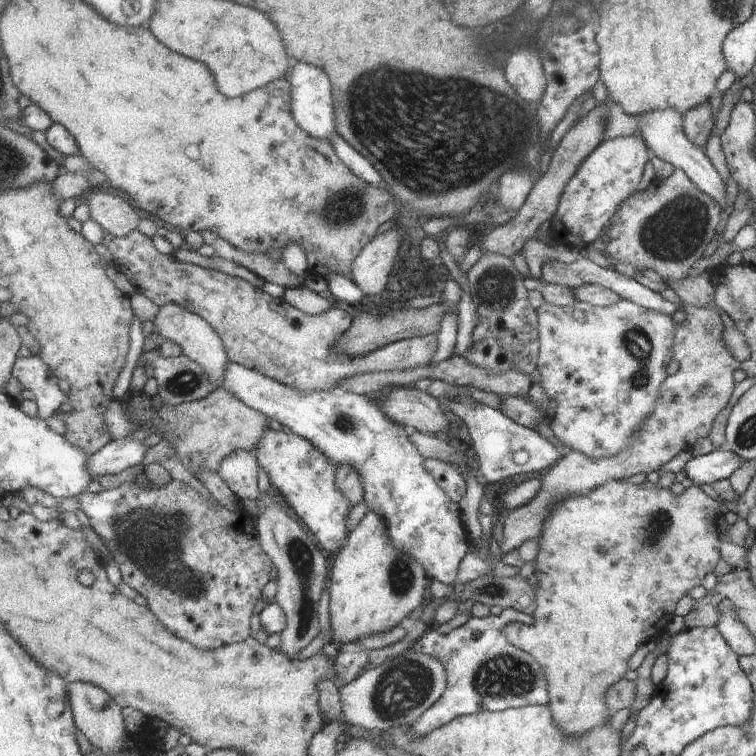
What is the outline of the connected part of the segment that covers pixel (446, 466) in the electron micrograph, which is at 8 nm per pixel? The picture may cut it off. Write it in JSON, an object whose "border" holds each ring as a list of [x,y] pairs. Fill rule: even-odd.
{"border":[[[438,459],[425,460],[425,468],[429,470],[444,494],[459,505],[468,490],[462,470],[455,463],[447,463]]]}

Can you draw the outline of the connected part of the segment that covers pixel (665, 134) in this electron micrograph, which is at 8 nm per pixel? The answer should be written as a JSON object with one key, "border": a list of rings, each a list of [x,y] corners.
{"border":[[[616,104],[608,107],[604,115],[606,120],[602,141],[611,140],[616,137],[625,137],[635,133],[640,135],[651,155],[671,164],[674,168],[685,173],[687,179],[704,194],[707,194],[719,210],[729,206],[727,204],[726,184],[717,174],[711,162],[705,157],[703,150],[695,147],[686,137],[682,128],[682,114],[675,108],[664,109],[663,111],[650,111],[647,114],[628,116]]]}

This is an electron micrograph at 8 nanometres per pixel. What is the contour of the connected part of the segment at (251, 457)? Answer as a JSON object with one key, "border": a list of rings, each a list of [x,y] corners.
{"border":[[[240,449],[228,455],[221,466],[220,476],[239,499],[258,499],[257,476],[262,467],[255,452]]]}

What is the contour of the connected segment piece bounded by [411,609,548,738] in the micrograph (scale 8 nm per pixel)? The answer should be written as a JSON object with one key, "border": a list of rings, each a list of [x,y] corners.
{"border":[[[512,609],[498,610],[497,615],[488,615],[485,618],[471,617],[464,625],[448,634],[439,634],[429,628],[413,643],[411,649],[414,652],[439,660],[448,674],[448,690],[419,718],[419,721],[412,725],[413,735],[420,738],[427,737],[431,732],[461,716],[548,703],[543,668],[529,653],[514,648],[507,640],[507,632],[505,632],[511,624],[531,627],[533,617]]]}

